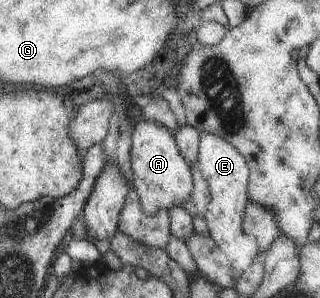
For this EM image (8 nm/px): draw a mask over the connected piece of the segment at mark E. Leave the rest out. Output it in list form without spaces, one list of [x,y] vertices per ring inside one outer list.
[[[212,133],[201,134],[201,145],[198,152],[198,163],[203,177],[209,183],[211,201],[207,204],[204,218],[209,236],[219,245],[219,249],[231,261],[235,273],[243,273],[253,264],[257,257],[257,239],[247,235],[243,228],[243,209],[249,204],[250,166],[232,143]]]

